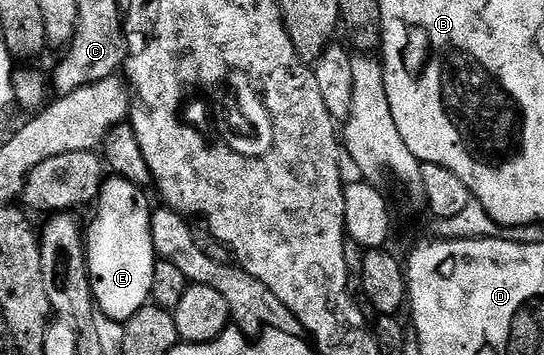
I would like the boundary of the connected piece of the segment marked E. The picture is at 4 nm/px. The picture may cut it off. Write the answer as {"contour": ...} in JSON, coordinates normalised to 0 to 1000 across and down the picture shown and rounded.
{"contour":[[[199,499],[182,535],[175,617],[156,648],[167,828],[175,837],[180,882],[210,907],[232,913],[261,862],[278,851],[289,718],[278,662],[281,577],[270,544],[265,527],[237,507]]]}

